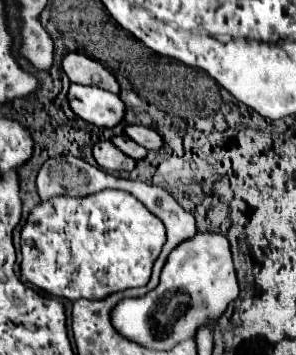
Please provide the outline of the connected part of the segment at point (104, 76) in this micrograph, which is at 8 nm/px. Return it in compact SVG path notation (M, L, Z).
M67 53L63 57L63 71L71 79L71 83L79 85L95 85L101 89L107 89L115 95L121 93L121 87L117 79L95 59L83 55L83 53Z

